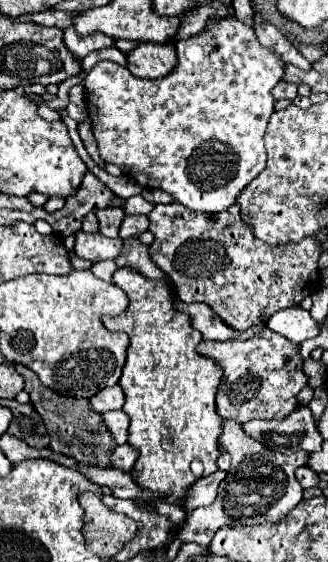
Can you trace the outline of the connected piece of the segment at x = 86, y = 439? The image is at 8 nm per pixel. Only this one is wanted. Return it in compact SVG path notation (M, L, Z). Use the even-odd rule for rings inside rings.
M17 366L17 372L25 378L25 392L31 394L31 404L37 410L37 414L43 418L43 424L47 426L47 432L51 436L49 448L53 452L71 456L77 462L85 462L85 464L91 464L97 468L113 468L109 456L117 448L117 444L115 444L111 432L103 424L103 416L99 412L91 410L89 400L65 396L63 404L61 404L61 396L57 396L57 392L53 392L49 388L43 388L35 372L31 372L25 366Z

